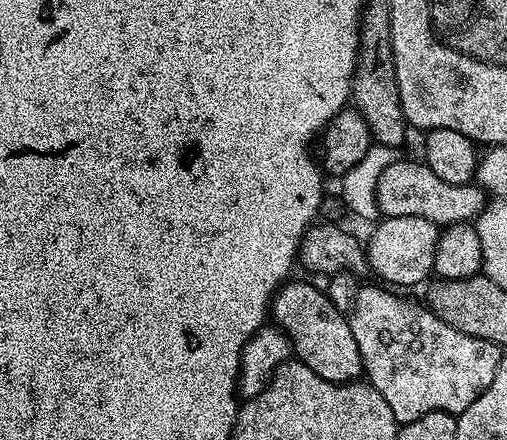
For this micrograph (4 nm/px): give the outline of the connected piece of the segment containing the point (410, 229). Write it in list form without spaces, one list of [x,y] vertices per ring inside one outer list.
[[[402,215],[377,220],[374,228],[376,230],[373,231],[372,238],[366,241],[366,252],[368,266],[373,274],[376,272],[381,277],[381,282],[392,287],[420,284],[423,286],[433,276],[434,251],[440,238],[440,229],[434,223],[418,219],[414,215]]]

